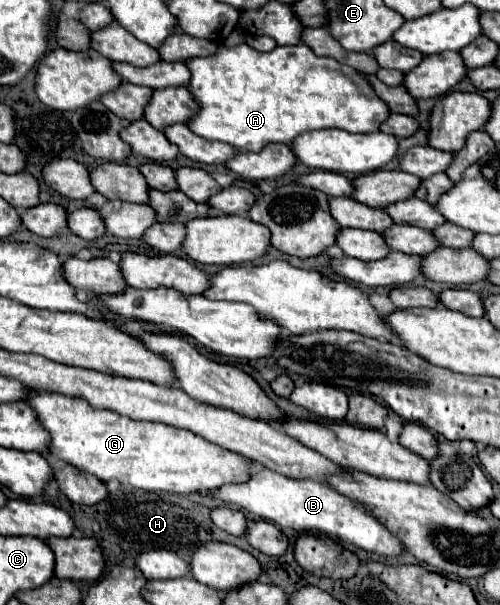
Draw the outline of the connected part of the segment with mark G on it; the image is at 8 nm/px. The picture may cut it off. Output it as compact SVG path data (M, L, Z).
M32 391L28 403L52 435L52 455L100 481L118 479L144 491L202 493L218 489L224 483L242 483L250 475L246 457L208 443L192 431L164 423L134 421L108 409L94 409L84 397Z

